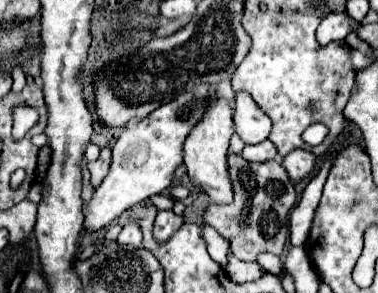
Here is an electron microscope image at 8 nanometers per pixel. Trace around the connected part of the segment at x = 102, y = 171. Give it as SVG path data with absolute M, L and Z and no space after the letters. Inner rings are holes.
M104 147L104 149L100 149L100 157L96 161L88 163L88 169L92 173L92 187L98 187L100 181L106 177L108 167L110 167L110 161L112 161L110 159L110 149Z

